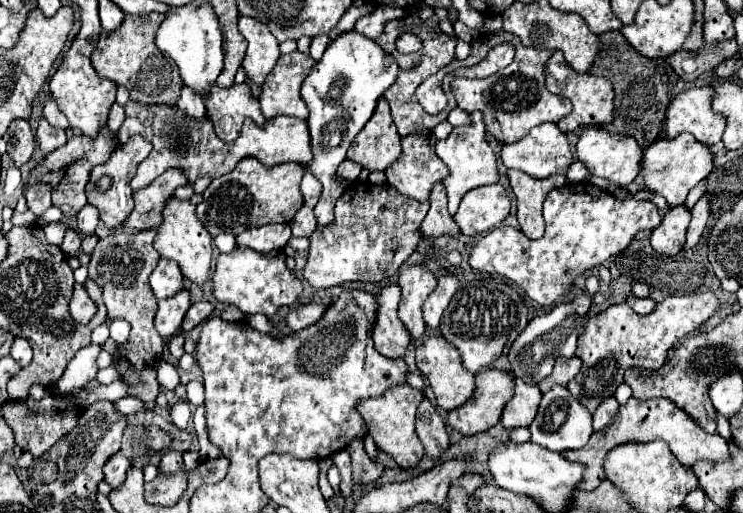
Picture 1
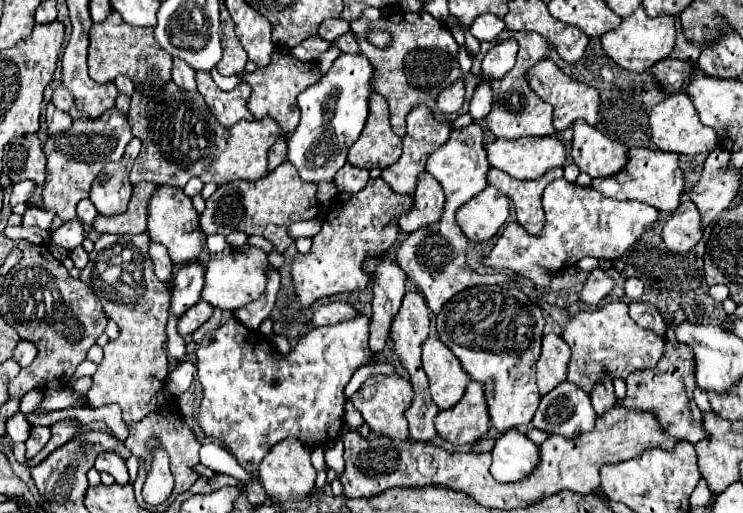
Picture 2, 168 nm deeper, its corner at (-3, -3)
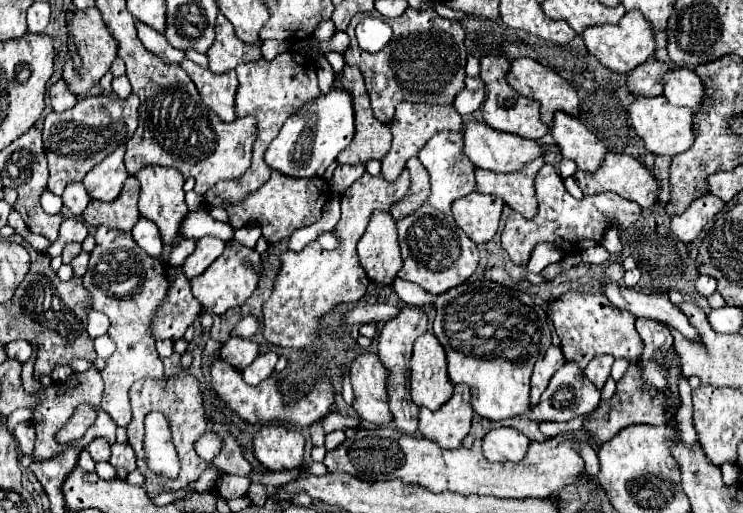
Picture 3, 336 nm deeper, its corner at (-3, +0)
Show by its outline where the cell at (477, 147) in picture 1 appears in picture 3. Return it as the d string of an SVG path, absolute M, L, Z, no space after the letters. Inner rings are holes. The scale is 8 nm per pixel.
M438 133L438 135L434 135L424 145L424 149L418 153L418 159L422 161L422 165L430 173L432 193L430 193L426 205L422 205L422 209L416 209L410 217L404 217L402 221L396 221L398 243L400 243L400 251L402 251L402 261L404 261L402 271L398 273L398 277L404 279L404 281L420 285L424 291L428 291L432 295L440 295L446 289L452 289L452 287L462 285L464 281L468 281L468 277L474 273L474 269L478 265L478 247L476 247L476 243L470 241L466 233L462 233L462 229L456 225L456 221L450 213L452 201L456 201L460 197L466 197L476 189L474 163L464 153L464 133Z

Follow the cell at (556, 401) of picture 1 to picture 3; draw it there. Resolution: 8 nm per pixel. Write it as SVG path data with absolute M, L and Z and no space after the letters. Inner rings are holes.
M564 363L550 379L540 403L532 407L532 419L542 421L570 421L578 415L592 413L600 405L600 391L586 379L576 363Z

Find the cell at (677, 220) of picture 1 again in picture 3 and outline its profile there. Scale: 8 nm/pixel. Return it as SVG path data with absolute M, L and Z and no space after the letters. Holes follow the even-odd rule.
M702 195L696 201L692 201L688 205L688 209L682 215L674 215L670 229L672 233L684 241L684 243L692 243L698 233L704 229L704 225L718 213L722 211L724 201L712 195Z

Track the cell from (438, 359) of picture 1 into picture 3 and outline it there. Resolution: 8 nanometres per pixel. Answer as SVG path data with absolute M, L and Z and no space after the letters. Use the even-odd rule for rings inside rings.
M426 331L414 343L414 355L410 361L410 387L414 403L432 411L440 409L454 393L454 385L448 377L446 353L430 331Z

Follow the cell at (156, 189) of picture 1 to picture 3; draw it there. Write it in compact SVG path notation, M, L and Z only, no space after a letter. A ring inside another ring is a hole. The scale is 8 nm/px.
M128 177L124 183L124 189L122 189L122 195L116 201L112 201L112 203L92 201L86 207L86 213L82 217L92 227L106 225L110 229L132 231L132 227L140 219L138 193L140 193L140 183L136 181L136 177Z

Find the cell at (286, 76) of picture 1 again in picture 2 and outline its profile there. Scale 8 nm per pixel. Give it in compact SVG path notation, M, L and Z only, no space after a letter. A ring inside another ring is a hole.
M288 54L284 56L278 56L276 62L270 62L266 68L258 68L256 72L248 74L244 72L242 74L244 82L250 84L252 88L252 94L248 98L248 104L246 108L250 110L250 114L254 118L264 118L264 116L270 116L278 122L278 126L282 128L282 134L280 139L270 148L270 156L268 156L268 168L274 170L276 166L280 166L287 156L287 136L298 126L298 120L300 120L300 108L296 104L296 96L300 92L304 92L308 86L312 86L314 82L318 82L322 78L322 72L318 70L318 64L316 62L310 62L310 64L304 64L304 62L298 62L294 58L290 58Z

